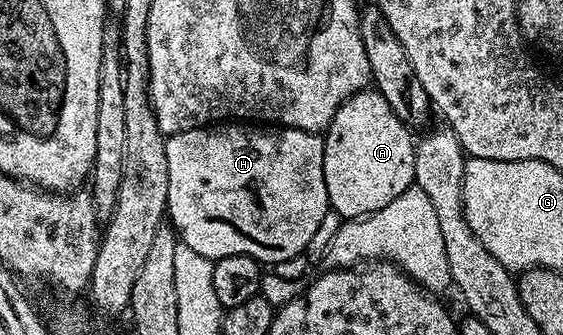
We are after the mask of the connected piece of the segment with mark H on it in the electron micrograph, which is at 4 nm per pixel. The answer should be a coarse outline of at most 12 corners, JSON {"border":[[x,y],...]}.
{"border":[[321,133],[168,134],[191,251],[266,266],[331,211]]}

